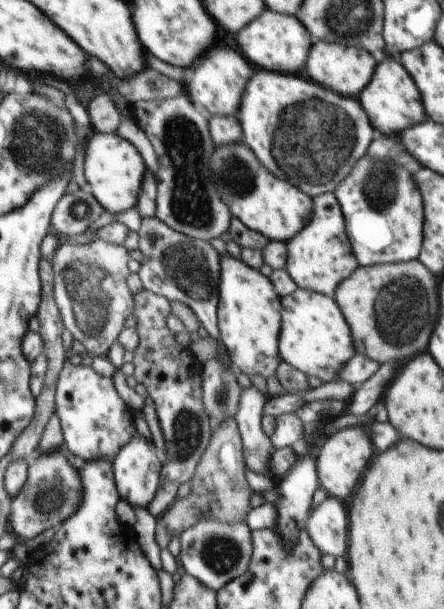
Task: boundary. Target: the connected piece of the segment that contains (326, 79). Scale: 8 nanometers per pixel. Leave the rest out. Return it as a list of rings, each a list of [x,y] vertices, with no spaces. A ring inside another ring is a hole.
[[[316,41],[316,44],[312,44],[312,48],[308,52],[308,60],[306,60],[302,74],[316,84],[320,84],[320,86],[333,90],[342,96],[357,98],[357,96],[360,96],[360,92],[370,84],[376,68],[378,68],[378,60],[364,48]]]

